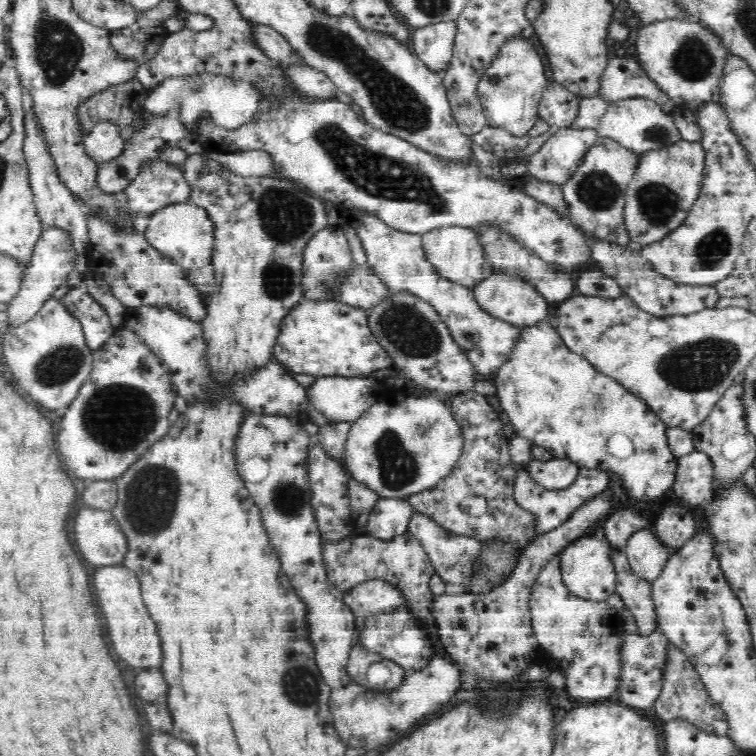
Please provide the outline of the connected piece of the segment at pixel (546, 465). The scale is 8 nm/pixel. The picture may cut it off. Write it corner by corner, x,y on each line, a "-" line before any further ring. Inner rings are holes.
555,457
547,461
534,461
527,470
544,488
559,491
566,490
578,478
581,467
570,459

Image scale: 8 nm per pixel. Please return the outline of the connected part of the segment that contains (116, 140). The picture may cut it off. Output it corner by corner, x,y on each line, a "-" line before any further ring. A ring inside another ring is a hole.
111,120
96,122
83,138
86,154
98,165
118,156
124,148
124,142
119,124

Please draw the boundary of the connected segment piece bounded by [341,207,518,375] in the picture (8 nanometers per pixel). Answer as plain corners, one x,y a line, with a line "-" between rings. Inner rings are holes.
343,208
341,223
357,232
367,257
367,267
386,284
392,292
414,295
435,308
446,323
454,340
466,349
478,372
490,374
498,368
518,336
518,327
491,316
478,304
472,288
461,286
440,276
426,257
422,235
408,234
392,228
372,213
356,212

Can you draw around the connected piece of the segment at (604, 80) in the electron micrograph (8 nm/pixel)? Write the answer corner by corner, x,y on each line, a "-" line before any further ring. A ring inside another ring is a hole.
610,58
598,78
597,92
607,103
641,98
658,104
668,114
671,114
671,110
680,108
634,58

